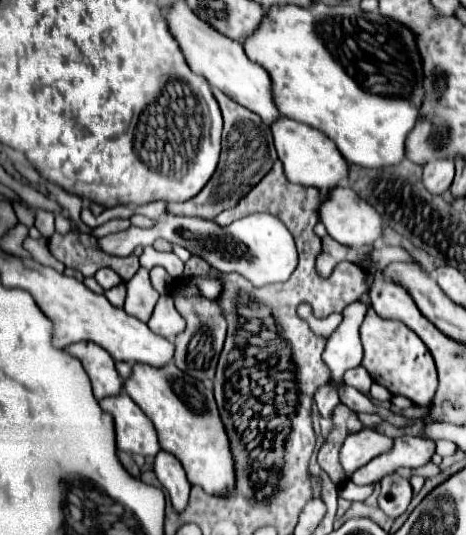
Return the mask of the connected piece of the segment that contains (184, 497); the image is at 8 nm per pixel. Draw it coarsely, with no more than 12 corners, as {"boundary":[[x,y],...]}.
{"boundary":[[159,451],[153,471],[183,513],[191,485],[171,453]]}

